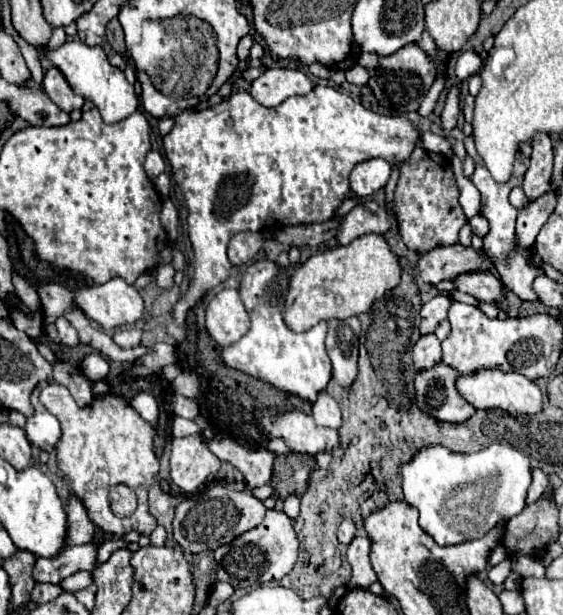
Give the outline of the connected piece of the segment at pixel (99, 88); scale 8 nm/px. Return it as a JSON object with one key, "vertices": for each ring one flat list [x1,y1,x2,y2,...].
{"vertices":[[67,39,59,49,43,49,45,55,49,55,49,59,53,61,53,65,57,69,61,69,61,73,65,75,65,79,69,81,71,89,89,99,91,103,95,103,95,107,99,109,101,117,105,123,119,123,123,121,125,117,133,115,139,107,139,97,135,95,135,89,133,85,125,79,123,71,119,67,113,67,105,55,105,51,95,45,95,47,89,47,81,41,73,41,73,39]]}

